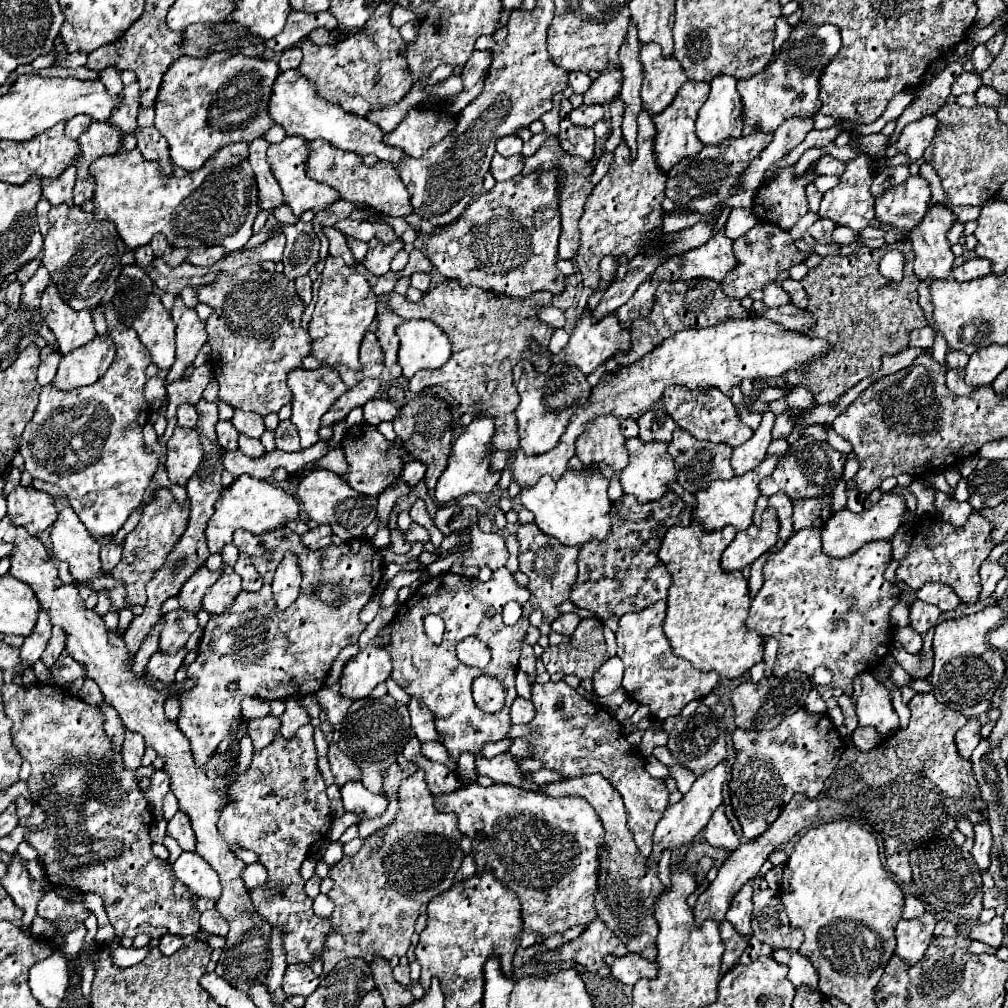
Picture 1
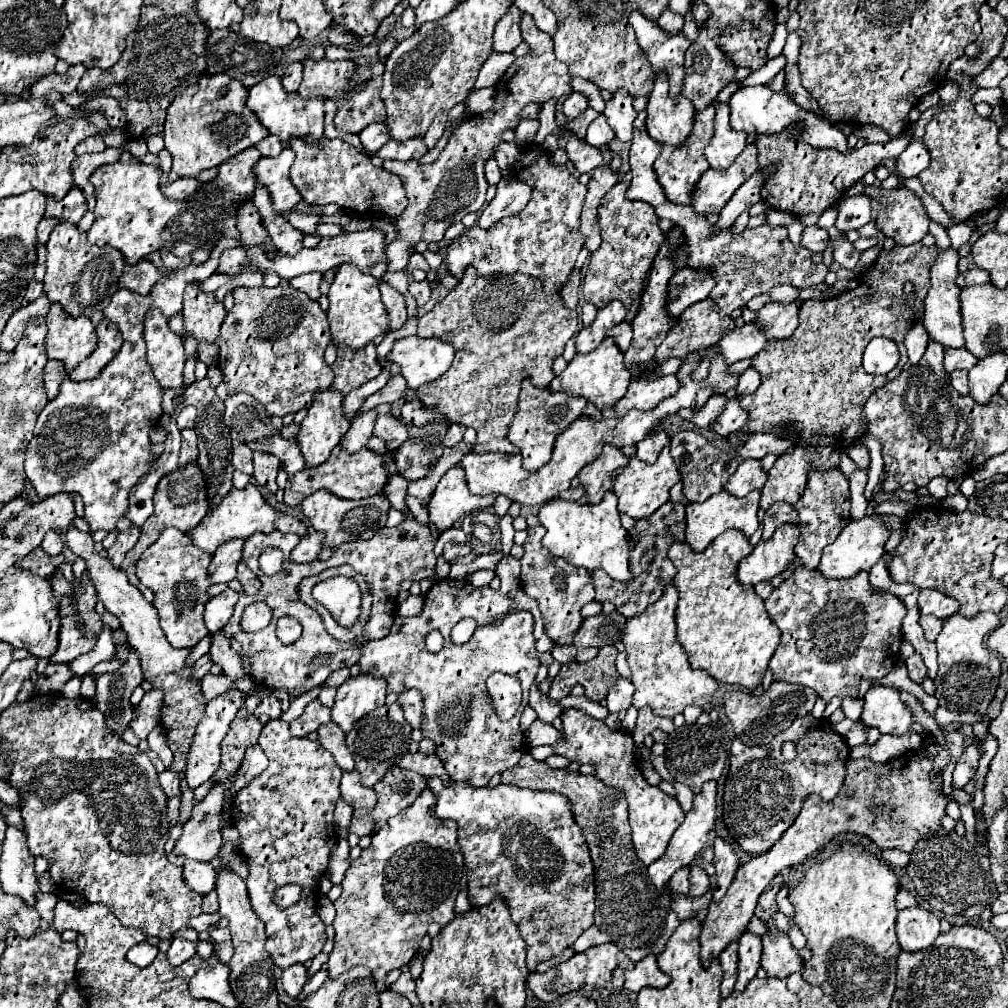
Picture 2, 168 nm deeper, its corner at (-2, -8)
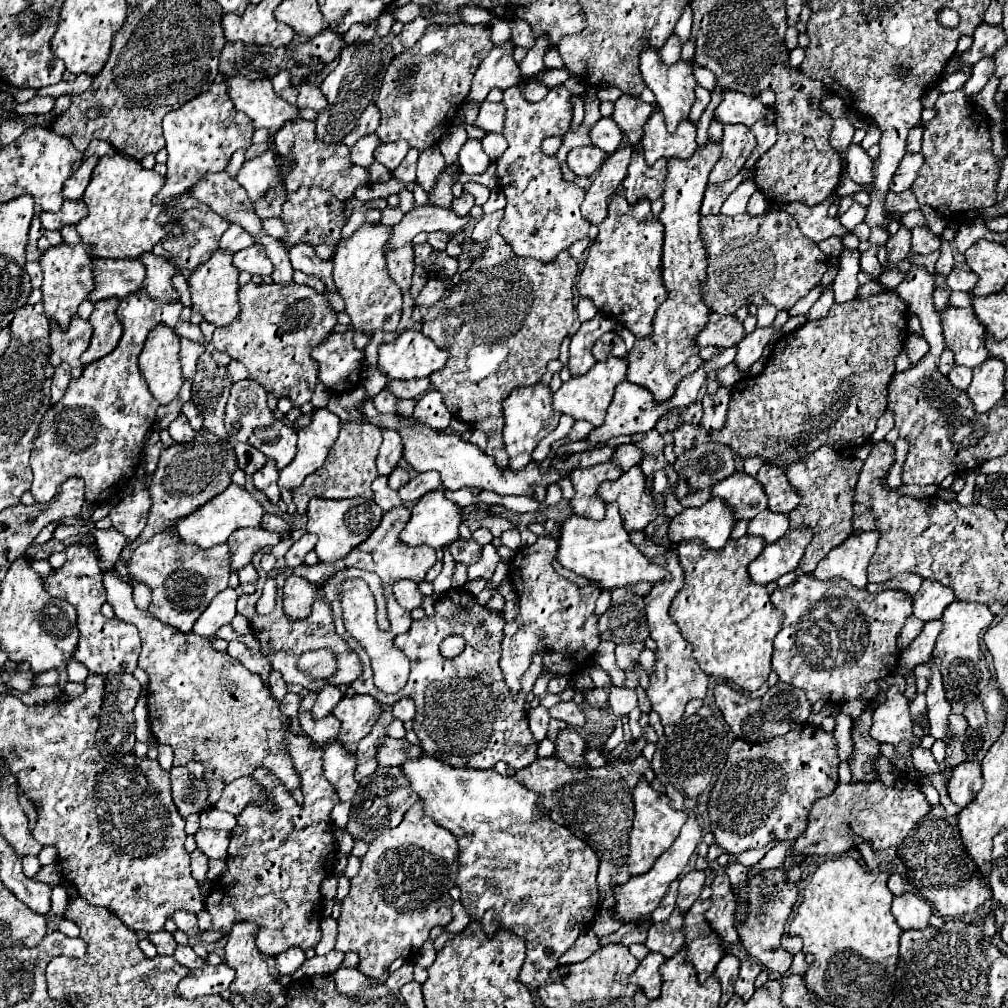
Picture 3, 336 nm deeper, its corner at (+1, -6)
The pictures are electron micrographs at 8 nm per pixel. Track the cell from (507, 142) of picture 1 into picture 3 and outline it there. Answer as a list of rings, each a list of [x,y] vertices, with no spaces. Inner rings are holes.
[[[488,133],[488,135],[482,139],[482,147],[484,147],[484,151],[488,153],[488,157],[490,157],[492,161],[496,161],[498,155],[502,155],[508,145],[506,145],[506,139],[504,139],[502,135]]]

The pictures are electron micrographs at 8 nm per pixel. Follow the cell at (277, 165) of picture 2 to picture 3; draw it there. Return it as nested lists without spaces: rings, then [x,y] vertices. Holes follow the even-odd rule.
[[[274,149],[264,151],[262,155],[244,161],[240,173],[236,175],[236,181],[246,189],[248,197],[256,203],[266,191],[278,187],[280,183],[280,167],[276,163],[276,153]]]

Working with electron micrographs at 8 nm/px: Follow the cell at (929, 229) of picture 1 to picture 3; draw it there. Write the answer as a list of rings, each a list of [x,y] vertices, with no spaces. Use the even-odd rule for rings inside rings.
[[[946,307],[938,311],[938,315],[942,321],[946,347],[954,353],[958,365],[976,367],[978,363],[988,359],[988,351],[984,347],[984,327],[980,325],[972,309]]]

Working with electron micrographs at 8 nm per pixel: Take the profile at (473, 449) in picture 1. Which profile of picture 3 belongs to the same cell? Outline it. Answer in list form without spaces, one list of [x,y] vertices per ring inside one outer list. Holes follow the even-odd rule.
[[[436,489],[418,499],[412,507],[412,517],[400,539],[408,545],[428,545],[440,549],[446,543],[458,539],[458,527],[462,523],[462,507],[444,495],[444,489]]]

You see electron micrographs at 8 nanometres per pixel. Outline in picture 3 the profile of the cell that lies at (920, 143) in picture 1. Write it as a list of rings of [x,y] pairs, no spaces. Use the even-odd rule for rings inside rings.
[[[906,153],[894,173],[894,179],[890,183],[890,191],[894,193],[900,193],[900,191],[906,191],[912,187],[916,175],[918,175],[918,169],[922,167],[924,163],[924,155],[922,153]]]

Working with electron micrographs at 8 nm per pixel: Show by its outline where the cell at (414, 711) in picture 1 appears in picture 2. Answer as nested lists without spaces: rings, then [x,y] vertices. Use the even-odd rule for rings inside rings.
[[[405,691],[405,693],[399,695],[397,703],[401,705],[407,723],[413,729],[419,729],[421,727],[421,717],[423,717],[423,697],[421,697],[421,693],[417,693],[417,691]]]

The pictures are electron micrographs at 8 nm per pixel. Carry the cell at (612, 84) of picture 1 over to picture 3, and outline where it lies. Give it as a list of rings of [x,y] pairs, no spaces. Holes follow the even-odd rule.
[[[626,93],[614,103],[612,119],[618,123],[630,145],[636,145],[642,139],[642,127],[648,115],[652,113],[652,109],[654,105],[644,103],[640,97],[626,95]]]

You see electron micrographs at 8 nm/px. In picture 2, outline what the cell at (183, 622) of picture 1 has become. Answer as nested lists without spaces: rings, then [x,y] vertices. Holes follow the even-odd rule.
[[[171,527],[165,529],[165,533],[161,533],[159,539],[145,549],[137,561],[137,577],[143,585],[153,589],[153,607],[159,613],[161,627],[169,643],[177,649],[195,647],[209,633],[203,623],[203,609],[209,601],[207,589],[213,585],[207,573],[211,559],[213,553],[201,551],[193,545],[187,533]]]

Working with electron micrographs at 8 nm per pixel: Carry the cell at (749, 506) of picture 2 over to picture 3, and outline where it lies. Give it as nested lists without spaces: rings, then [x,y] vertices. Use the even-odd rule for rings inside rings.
[[[710,499],[702,507],[684,509],[678,517],[674,517],[668,527],[668,537],[676,545],[700,539],[706,547],[720,549],[730,539],[734,525],[730,507],[726,507],[720,499]]]

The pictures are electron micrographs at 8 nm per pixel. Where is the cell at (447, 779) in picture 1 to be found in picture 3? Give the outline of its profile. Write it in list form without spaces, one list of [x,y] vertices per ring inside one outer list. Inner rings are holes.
[[[386,737],[382,739],[382,745],[378,749],[378,763],[380,765],[402,765],[410,759],[418,759],[422,755],[420,745],[412,745],[408,741]]]

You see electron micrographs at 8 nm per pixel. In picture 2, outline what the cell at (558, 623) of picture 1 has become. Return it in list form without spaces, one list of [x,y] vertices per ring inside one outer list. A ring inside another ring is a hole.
[[[617,609],[611,615],[595,615],[583,621],[581,629],[577,631],[577,637],[573,639],[573,645],[577,649],[585,647],[603,647],[603,645],[615,645],[623,639],[627,617],[623,617]]]

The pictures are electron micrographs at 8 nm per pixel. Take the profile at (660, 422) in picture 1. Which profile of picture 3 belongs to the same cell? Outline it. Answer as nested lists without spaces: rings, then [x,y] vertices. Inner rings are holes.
[[[630,443],[630,445],[620,445],[618,447],[618,451],[616,451],[616,455],[614,455],[614,459],[618,461],[618,465],[622,467],[622,471],[628,471],[630,467],[634,467],[634,465],[638,465],[640,461],[642,461],[642,449],[640,447],[634,447],[634,443]]]

